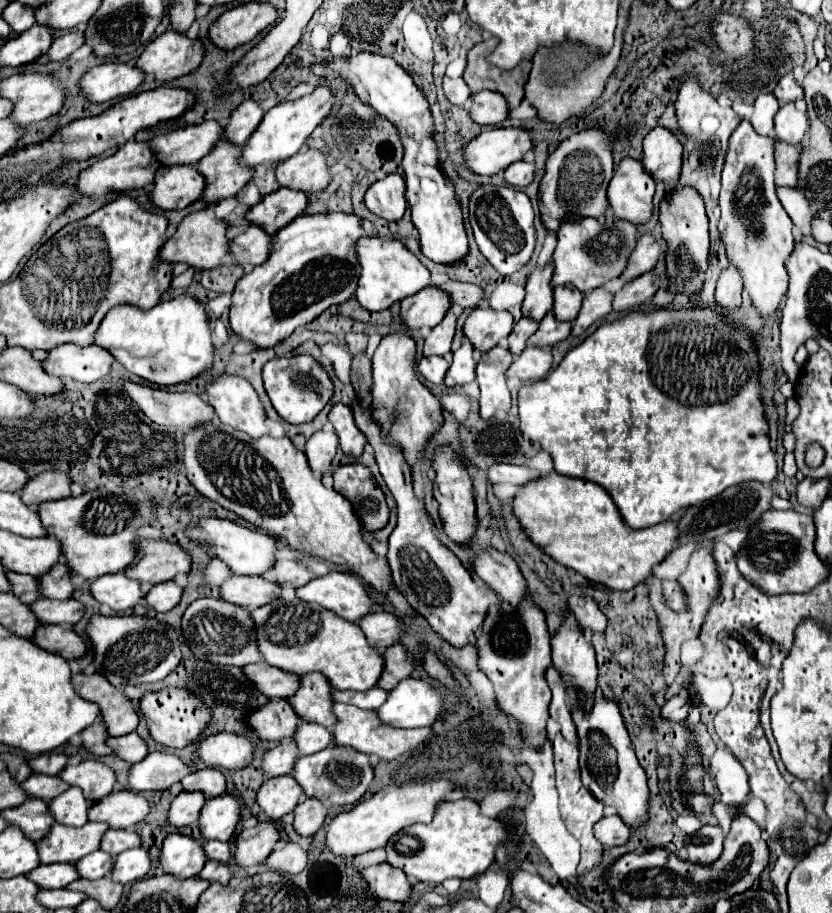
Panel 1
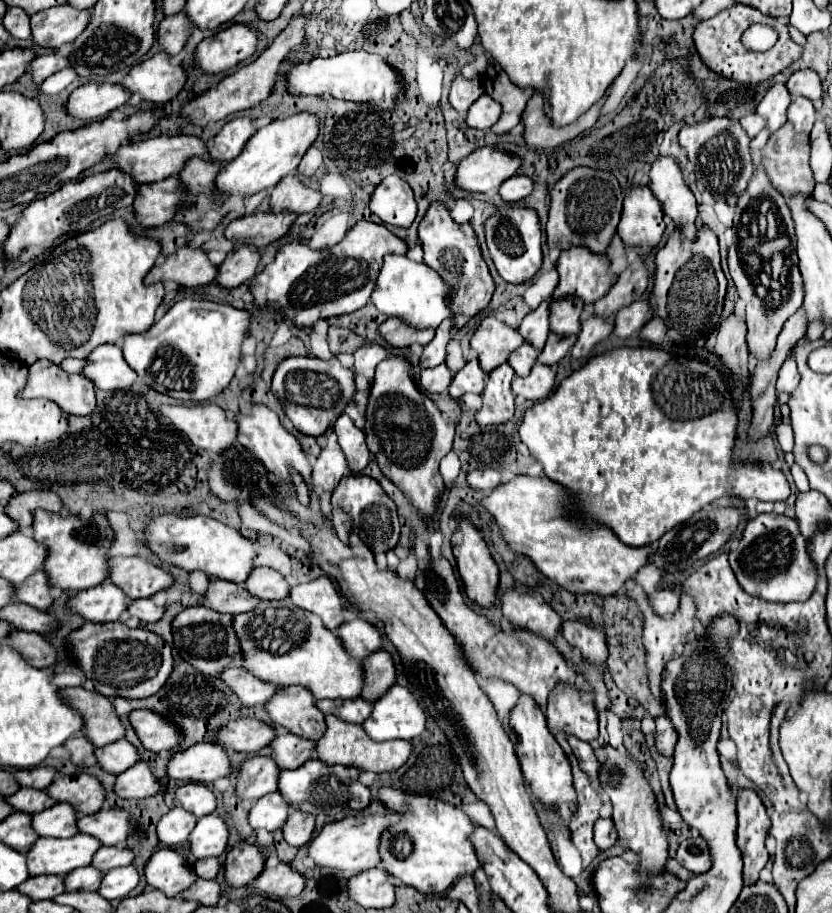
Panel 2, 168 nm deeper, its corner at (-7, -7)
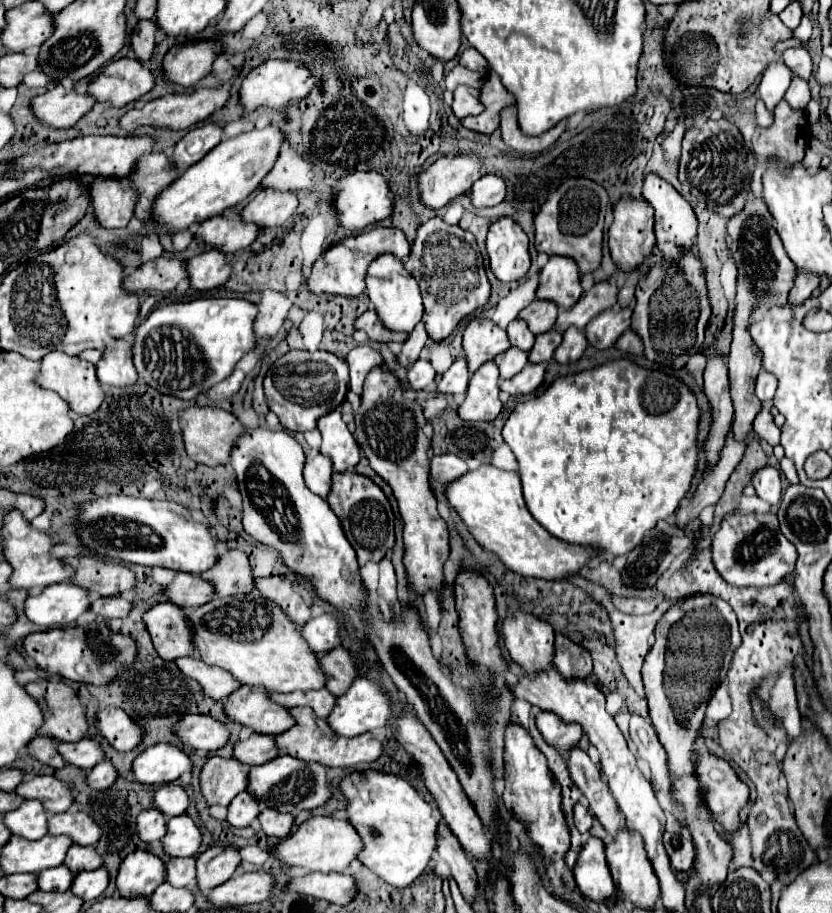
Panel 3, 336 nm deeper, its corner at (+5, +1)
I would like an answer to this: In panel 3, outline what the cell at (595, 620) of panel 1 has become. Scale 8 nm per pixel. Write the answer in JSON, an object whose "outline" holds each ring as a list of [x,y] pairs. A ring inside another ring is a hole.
{"outline":[[[565,635],[555,637],[555,667],[565,679],[587,679],[591,675],[589,653],[577,643],[565,639]]]}

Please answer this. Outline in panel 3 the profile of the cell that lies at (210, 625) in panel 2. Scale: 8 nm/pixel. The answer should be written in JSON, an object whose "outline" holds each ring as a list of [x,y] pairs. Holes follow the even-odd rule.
{"outline":[[[169,601],[159,603],[143,615],[143,623],[161,659],[173,661],[177,657],[197,655],[193,643],[189,643],[189,623],[185,623],[181,607],[173,607]]]}

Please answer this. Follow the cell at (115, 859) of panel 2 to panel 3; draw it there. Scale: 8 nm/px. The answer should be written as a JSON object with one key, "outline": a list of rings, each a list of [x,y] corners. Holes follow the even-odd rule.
{"outline":[[[71,845],[67,851],[67,857],[63,861],[65,867],[69,867],[69,871],[81,873],[81,871],[93,871],[99,869],[103,863],[103,859],[97,855],[97,851],[93,847],[75,847]]]}

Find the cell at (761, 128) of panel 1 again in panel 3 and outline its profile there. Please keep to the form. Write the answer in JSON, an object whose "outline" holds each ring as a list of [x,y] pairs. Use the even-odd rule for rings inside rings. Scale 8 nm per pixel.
{"outline":[[[783,59],[769,63],[769,67],[765,69],[757,93],[759,93],[759,97],[765,101],[765,105],[767,105],[769,111],[773,111],[773,107],[783,99],[785,91],[787,91],[789,85],[791,85],[791,77],[793,77],[793,73],[791,73],[791,69],[783,63]]]}

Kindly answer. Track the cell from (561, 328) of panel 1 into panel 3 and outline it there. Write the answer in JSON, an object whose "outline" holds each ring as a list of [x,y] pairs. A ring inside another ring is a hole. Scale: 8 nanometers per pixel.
{"outline":[[[555,329],[537,335],[537,341],[533,345],[533,349],[529,351],[529,363],[547,363],[551,361],[555,349],[561,343],[561,333],[557,333]]]}

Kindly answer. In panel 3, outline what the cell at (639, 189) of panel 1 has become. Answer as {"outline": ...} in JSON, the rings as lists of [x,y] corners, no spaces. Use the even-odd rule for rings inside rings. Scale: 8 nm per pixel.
{"outline":[[[621,199],[613,207],[613,225],[609,227],[609,249],[615,265],[621,271],[635,271],[651,255],[655,247],[655,233],[653,233],[653,207],[643,199]]]}

